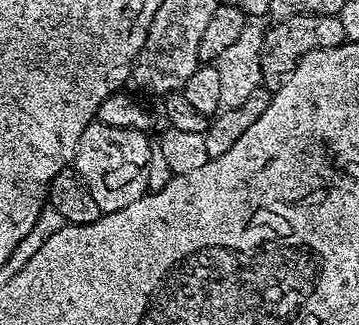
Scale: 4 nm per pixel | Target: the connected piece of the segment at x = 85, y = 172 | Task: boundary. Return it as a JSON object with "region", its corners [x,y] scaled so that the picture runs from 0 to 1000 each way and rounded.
{"region":[[[253,375],[226,406],[226,431],[209,458],[203,520],[248,578],[248,603],[270,615],[270,640],[287,658],[312,658],[412,594],[415,492],[423,428],[396,400],[309,391],[298,378]]]}

